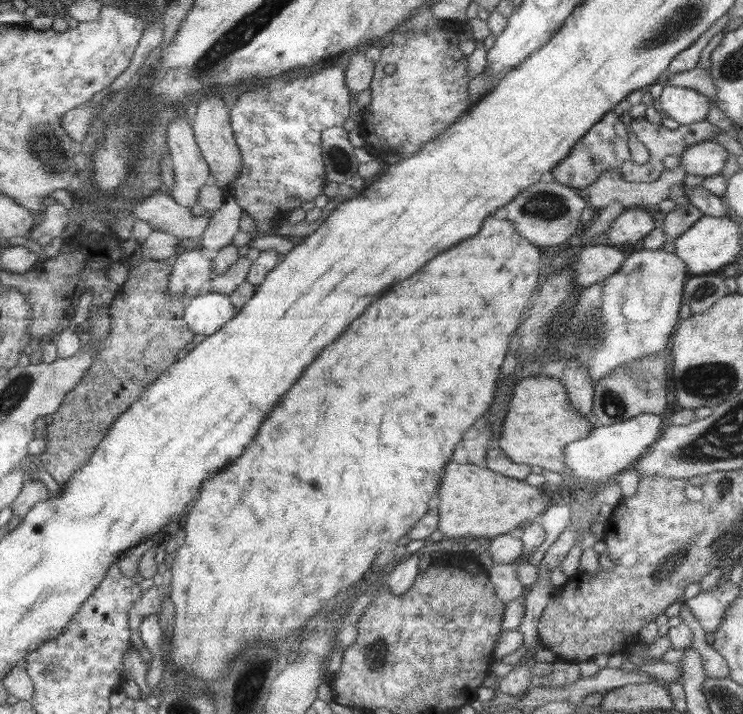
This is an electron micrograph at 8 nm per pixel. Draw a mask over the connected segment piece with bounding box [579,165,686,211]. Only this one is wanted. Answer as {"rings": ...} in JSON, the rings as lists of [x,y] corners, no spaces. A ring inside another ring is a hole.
{"rings":[[[680,165],[674,170],[664,170],[654,182],[626,182],[622,174],[615,171],[602,173],[594,184],[579,190],[588,206],[596,211],[602,207],[620,201],[624,208],[640,208],[660,204],[669,198],[672,184],[681,183],[686,172]]]}

